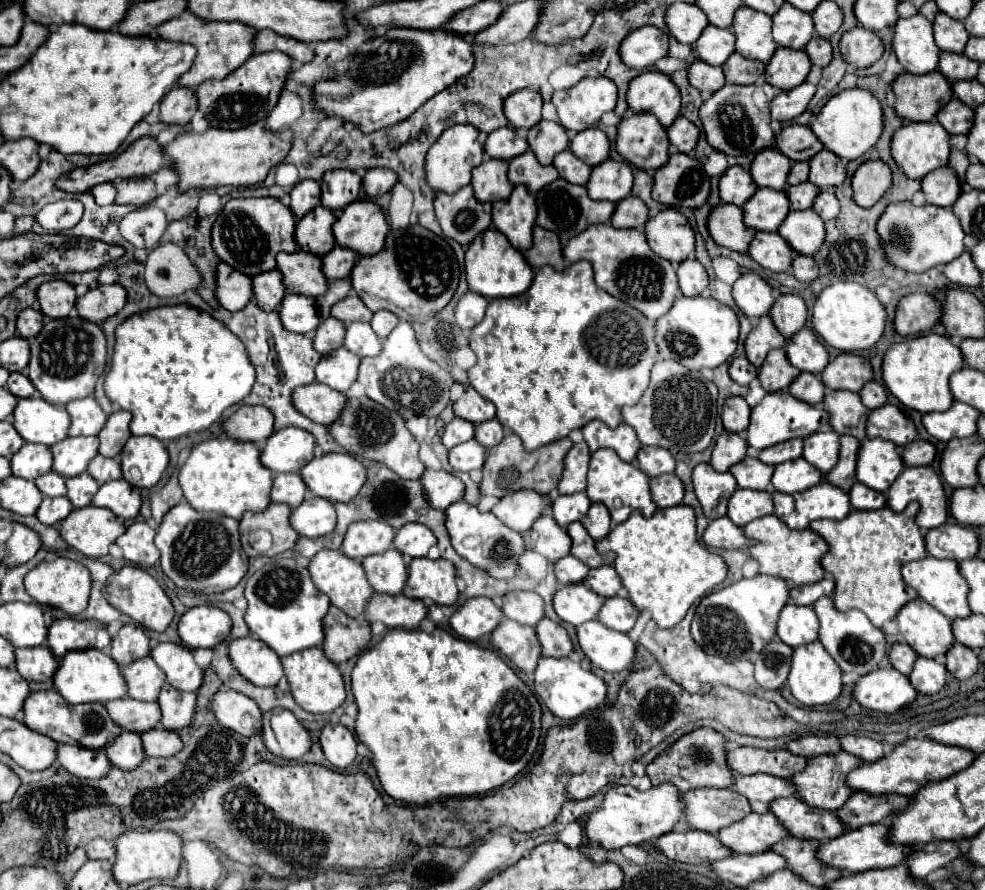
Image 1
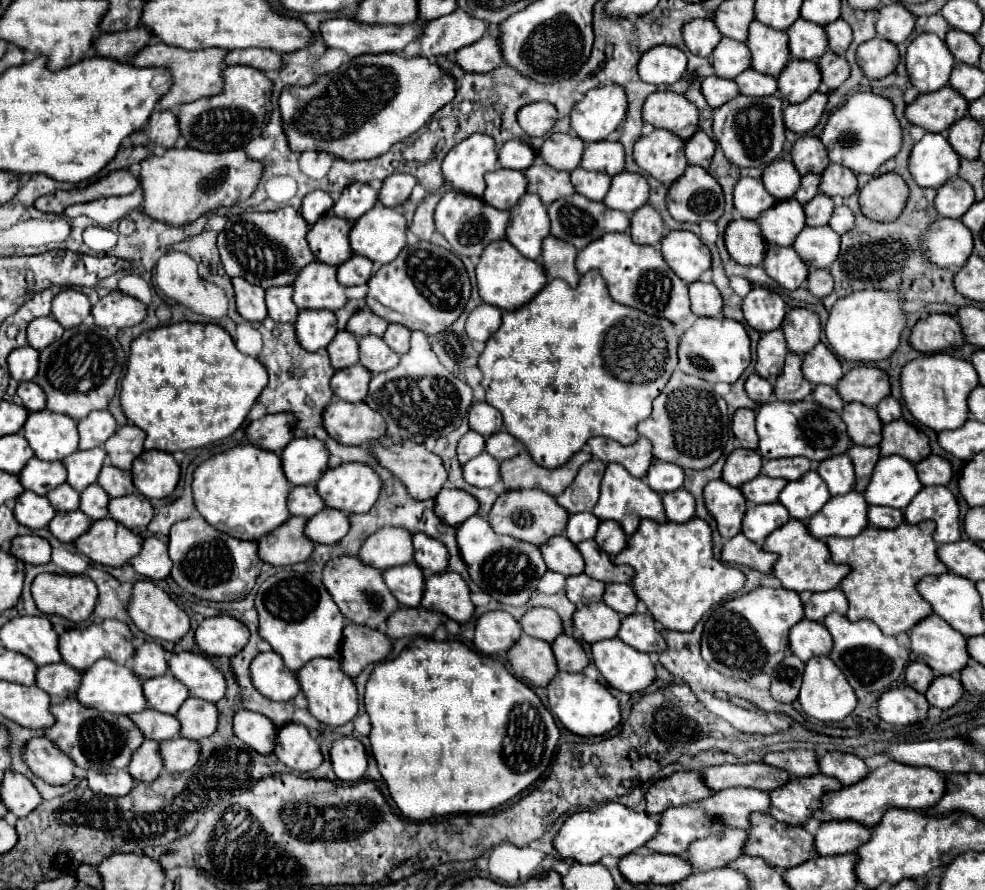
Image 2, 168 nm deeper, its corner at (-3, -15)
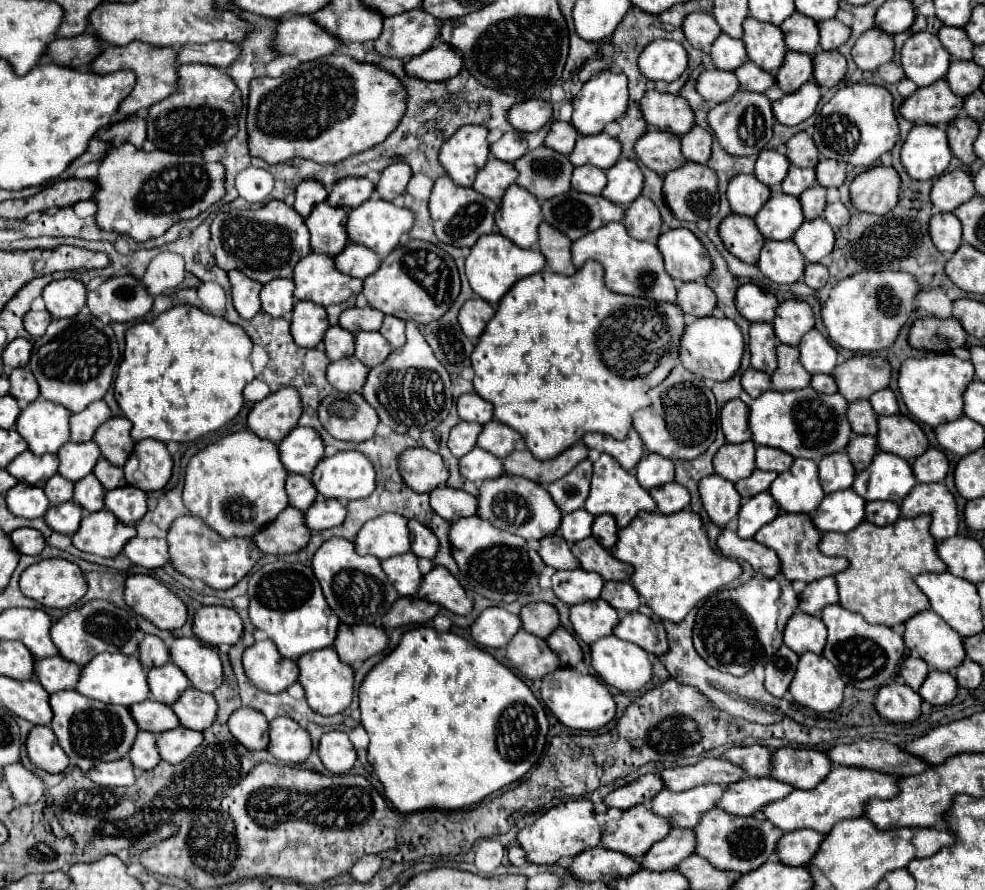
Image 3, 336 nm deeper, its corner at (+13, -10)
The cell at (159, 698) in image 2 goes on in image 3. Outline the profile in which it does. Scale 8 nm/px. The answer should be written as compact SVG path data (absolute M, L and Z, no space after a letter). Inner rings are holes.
M172 661L162 667L152 667L148 671L148 683L152 699L166 705L176 703L176 699L190 687L188 677Z

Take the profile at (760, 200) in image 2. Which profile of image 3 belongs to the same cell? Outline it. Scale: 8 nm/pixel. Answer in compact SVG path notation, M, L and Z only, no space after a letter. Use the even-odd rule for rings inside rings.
M736 175L728 185L728 201L734 213L754 217L760 207L770 199L770 189L764 187L754 175Z

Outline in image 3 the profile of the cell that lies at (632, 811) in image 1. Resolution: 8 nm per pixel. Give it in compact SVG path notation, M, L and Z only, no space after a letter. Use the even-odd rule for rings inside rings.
M580 799L580 801L566 801L548 809L530 827L520 829L516 835L516 841L526 851L528 863L554 865L562 857L574 857L588 847L600 845L600 835L602 835L602 827L594 819L592 803L586 799Z

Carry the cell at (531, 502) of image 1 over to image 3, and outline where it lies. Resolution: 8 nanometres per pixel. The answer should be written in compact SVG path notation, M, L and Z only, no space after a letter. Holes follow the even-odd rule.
M502 473L496 479L488 479L480 485L478 495L478 517L490 521L494 527L524 539L544 539L558 531L562 511L552 503L552 497L540 483L532 483L524 477Z

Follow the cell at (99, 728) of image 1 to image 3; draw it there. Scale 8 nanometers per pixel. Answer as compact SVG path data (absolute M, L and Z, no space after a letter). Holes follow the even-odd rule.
M78 691L52 693L50 707L54 711L50 727L56 733L60 747L68 753L70 761L78 765L84 773L88 773L100 761L114 761L126 757L136 739L136 733L140 731L126 707L100 703L80 695Z

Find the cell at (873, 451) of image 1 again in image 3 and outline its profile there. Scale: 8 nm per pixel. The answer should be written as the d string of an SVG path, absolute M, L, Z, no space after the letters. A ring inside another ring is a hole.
M880 451L872 465L856 475L852 489L866 501L894 501L902 503L916 485L910 461L898 455Z

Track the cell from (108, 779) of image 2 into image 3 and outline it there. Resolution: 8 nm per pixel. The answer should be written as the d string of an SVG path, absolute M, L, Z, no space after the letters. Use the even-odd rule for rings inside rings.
M118 759L118 761L108 761L108 763L98 763L88 777L94 783L100 783L104 787L128 787L136 783L134 775L134 765L130 759Z

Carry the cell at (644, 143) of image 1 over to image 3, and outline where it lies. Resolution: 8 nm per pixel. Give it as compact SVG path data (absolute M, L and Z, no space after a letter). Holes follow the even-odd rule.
M646 131L636 143L636 153L646 167L656 171L660 177L668 171L678 169L684 163L680 151L680 137L668 131Z

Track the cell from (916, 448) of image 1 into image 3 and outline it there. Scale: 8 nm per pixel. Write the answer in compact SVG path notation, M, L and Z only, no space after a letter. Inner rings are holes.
M930 447L924 455L920 455L918 459L914 459L912 469L918 481L922 483L936 483L936 481L944 481L944 477L948 475L948 459L942 451Z

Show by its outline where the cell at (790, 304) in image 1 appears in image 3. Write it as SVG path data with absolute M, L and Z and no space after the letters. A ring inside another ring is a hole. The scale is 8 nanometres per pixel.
M790 299L782 301L776 309L776 319L774 319L774 331L780 343L786 345L798 345L800 339L814 327L816 319L806 301Z

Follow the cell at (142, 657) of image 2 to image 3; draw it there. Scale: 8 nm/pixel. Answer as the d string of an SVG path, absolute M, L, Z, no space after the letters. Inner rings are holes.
M146 635L140 641L140 661L146 669L156 667L156 665L164 665L170 661L170 651L160 637Z

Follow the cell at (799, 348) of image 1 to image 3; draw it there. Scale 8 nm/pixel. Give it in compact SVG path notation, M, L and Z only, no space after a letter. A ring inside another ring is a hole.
M818 329L808 331L802 337L798 349L800 349L800 361L804 363L806 371L812 371L812 375L832 373L834 367L838 365L838 351Z

